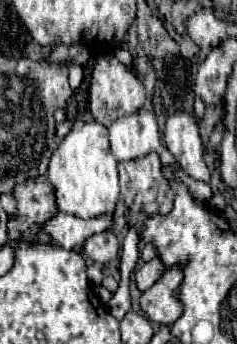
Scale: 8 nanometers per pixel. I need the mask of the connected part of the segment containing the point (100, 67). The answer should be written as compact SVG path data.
M106 54L106 56L100 56L92 68L88 102L90 102L90 110L96 122L110 126L116 118L138 112L146 102L146 90L130 66L124 66L114 54Z

